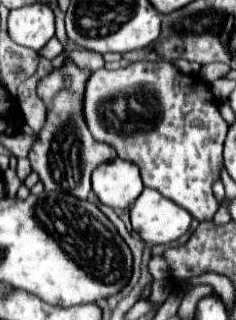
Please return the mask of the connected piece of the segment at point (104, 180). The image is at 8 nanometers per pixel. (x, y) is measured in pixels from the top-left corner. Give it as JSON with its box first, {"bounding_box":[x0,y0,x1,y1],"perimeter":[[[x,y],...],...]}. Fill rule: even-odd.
{"bounding_box":[91,157,143,209],"perimeter":[[[119,157],[99,165],[91,175],[91,185],[99,201],[113,209],[131,207],[143,191],[137,165]]]}

